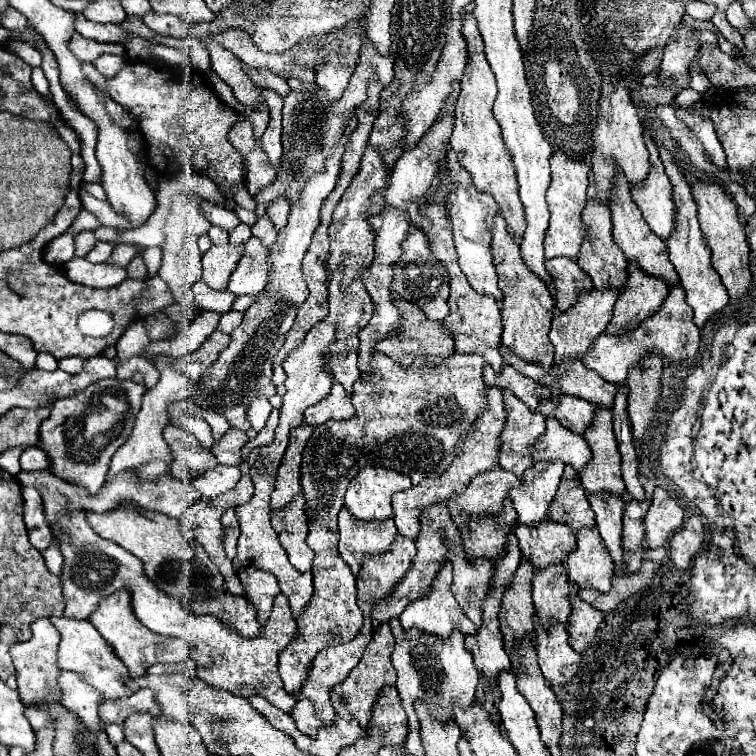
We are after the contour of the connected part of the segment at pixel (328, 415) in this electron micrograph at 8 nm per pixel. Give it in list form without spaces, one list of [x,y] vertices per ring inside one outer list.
[[[334,382],[328,396],[324,396],[320,404],[314,404],[312,408],[308,408],[308,412],[304,412],[304,422],[312,426],[320,426],[332,418],[346,420],[352,416],[354,416],[354,406],[350,404],[350,396],[344,392],[344,388],[338,382]]]

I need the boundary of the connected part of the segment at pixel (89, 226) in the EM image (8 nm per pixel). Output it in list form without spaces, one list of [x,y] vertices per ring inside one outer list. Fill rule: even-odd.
[[[80,212],[78,216],[76,216],[76,228],[70,228],[70,232],[72,234],[80,234],[80,232],[84,232],[84,230],[96,230],[100,226],[100,222],[98,222],[98,218],[94,216],[94,214],[90,214],[90,212]]]

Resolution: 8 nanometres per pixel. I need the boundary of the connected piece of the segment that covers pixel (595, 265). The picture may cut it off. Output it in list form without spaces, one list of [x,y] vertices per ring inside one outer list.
[[[586,198],[582,220],[584,220],[584,230],[586,230],[586,240],[584,240],[584,244],[580,248],[580,256],[576,260],[578,266],[590,276],[590,280],[596,288],[604,288],[604,286],[610,284],[616,290],[620,290],[624,286],[626,276],[628,276],[626,274],[628,260],[624,258],[624,254],[620,254],[620,248],[616,246],[616,242],[612,238],[612,220],[610,220],[608,206]]]

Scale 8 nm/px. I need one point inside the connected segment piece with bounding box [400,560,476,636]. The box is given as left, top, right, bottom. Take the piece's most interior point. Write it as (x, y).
(438, 613)

